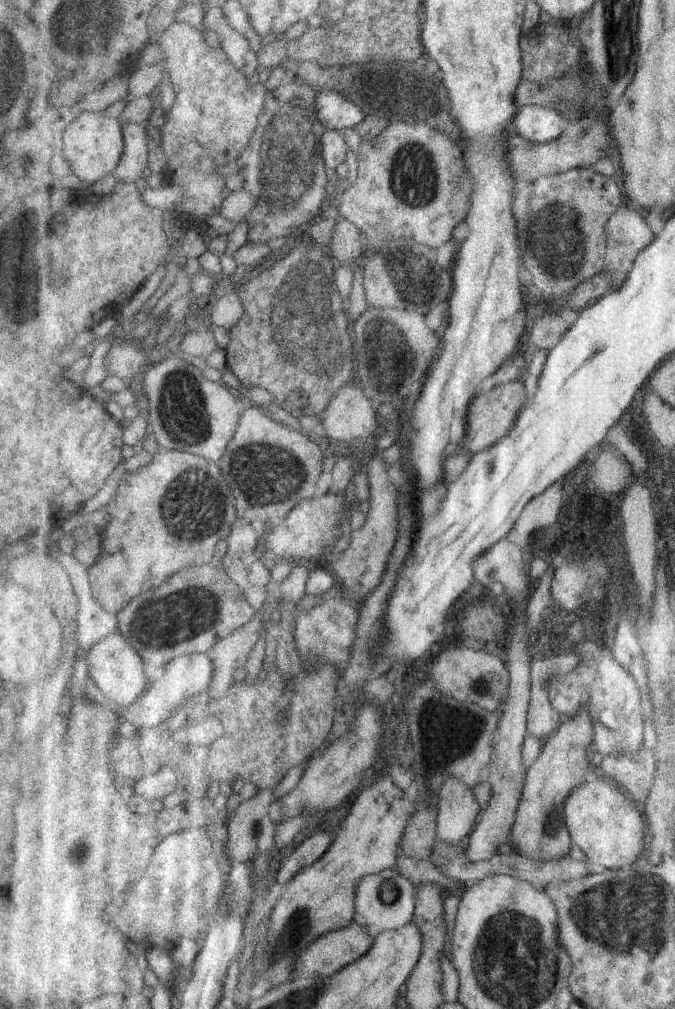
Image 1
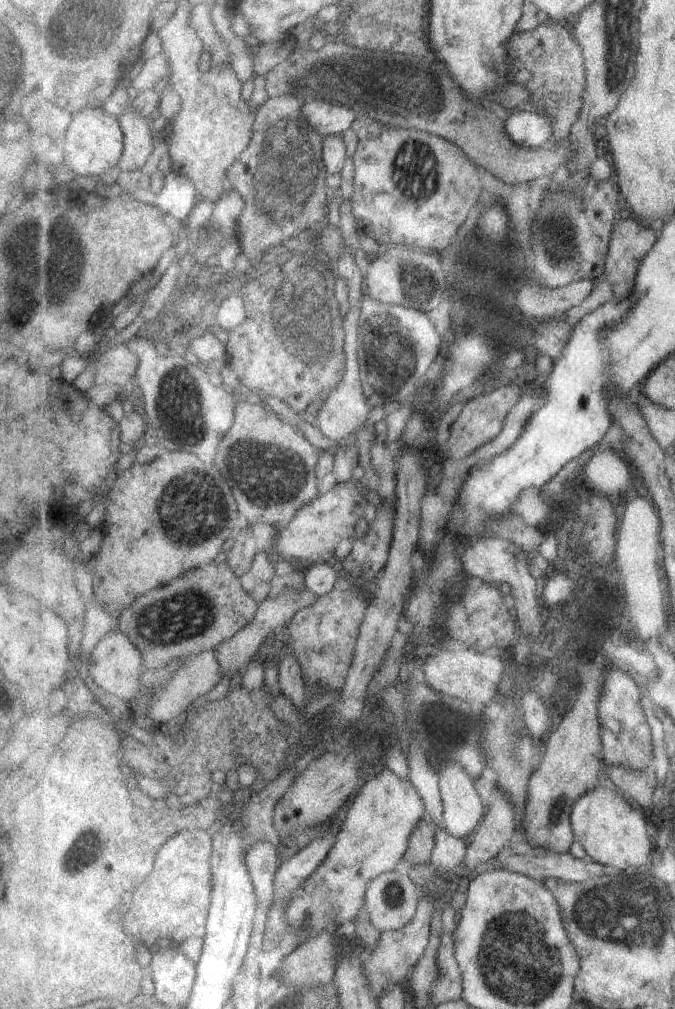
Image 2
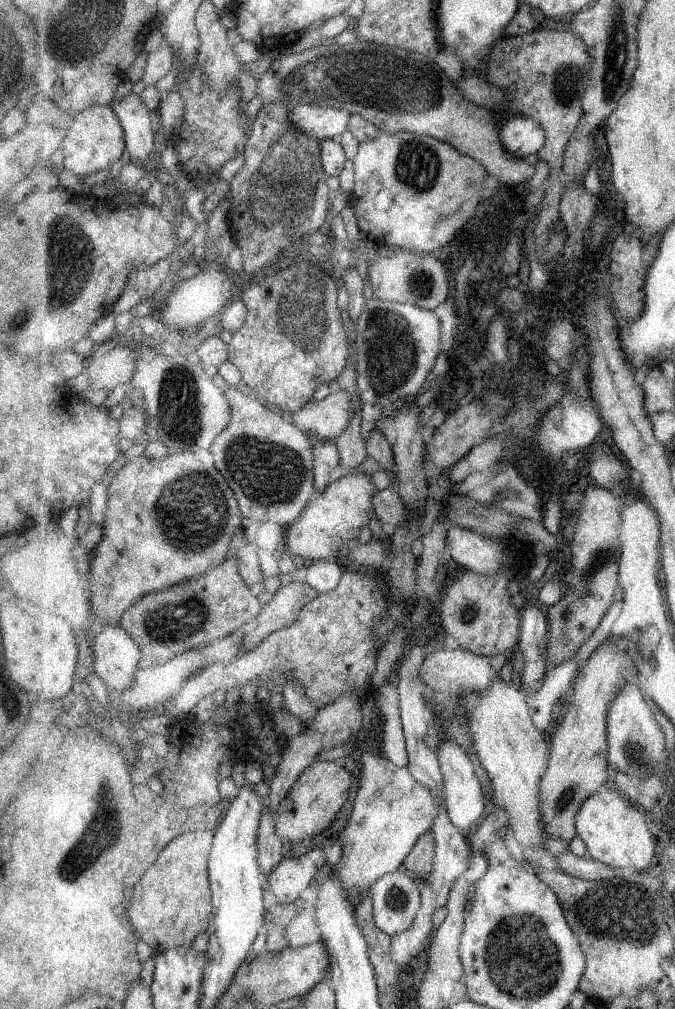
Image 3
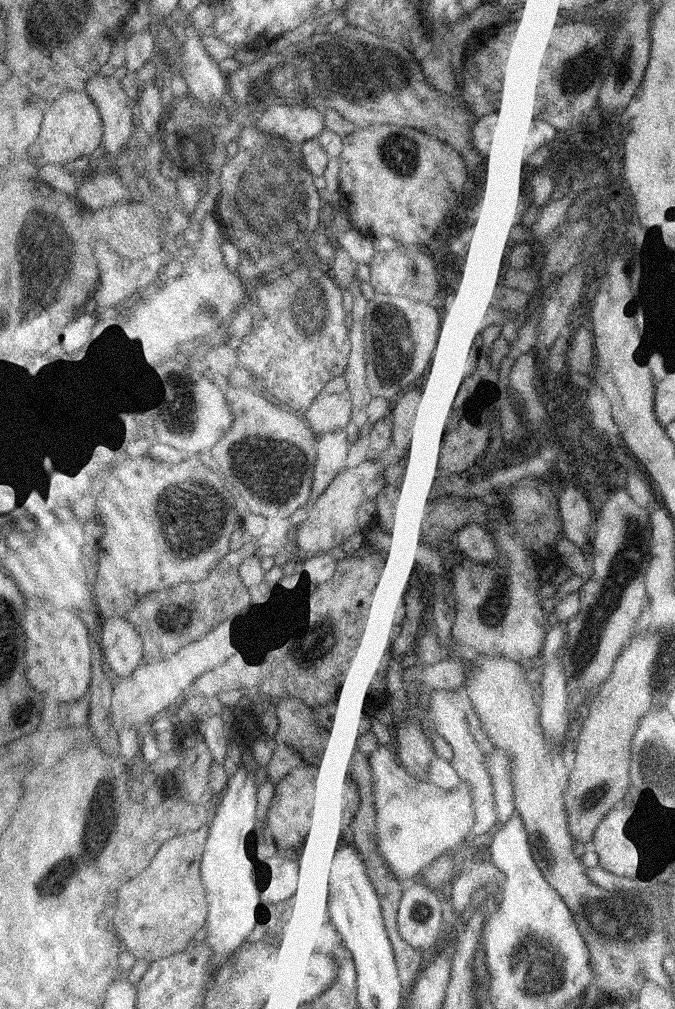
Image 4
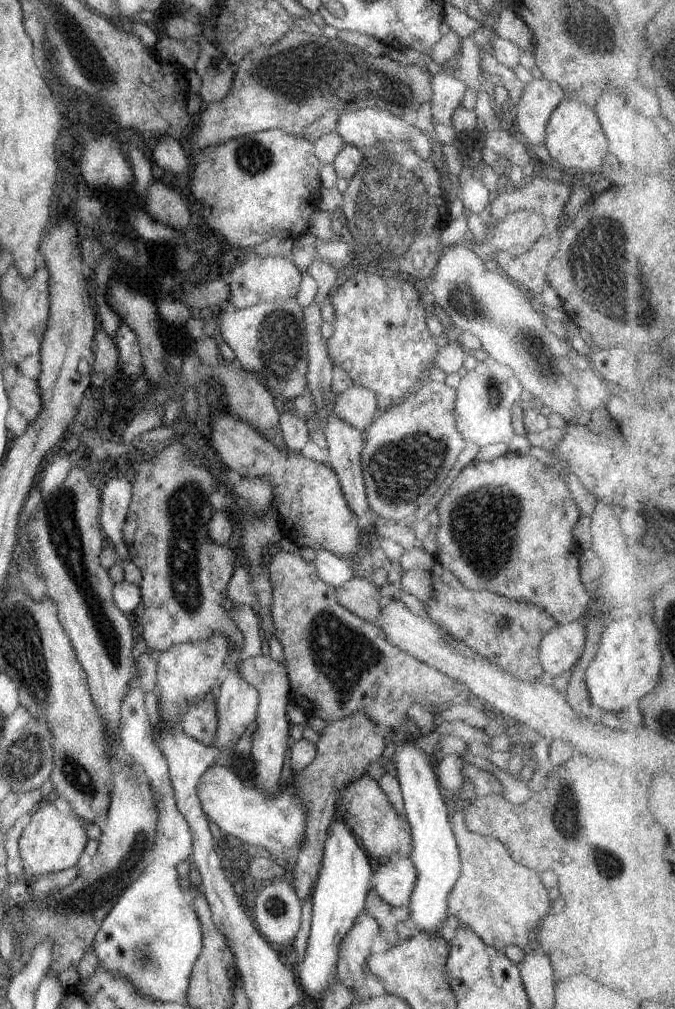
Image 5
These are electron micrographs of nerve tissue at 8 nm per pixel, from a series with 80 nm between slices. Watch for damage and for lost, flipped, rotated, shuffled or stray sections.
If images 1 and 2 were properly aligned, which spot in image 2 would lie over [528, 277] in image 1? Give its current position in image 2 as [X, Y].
[528, 277]

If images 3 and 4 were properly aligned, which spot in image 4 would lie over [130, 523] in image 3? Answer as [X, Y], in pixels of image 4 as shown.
[130, 521]

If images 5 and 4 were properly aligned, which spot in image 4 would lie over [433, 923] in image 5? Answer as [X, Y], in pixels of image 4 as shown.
[233, 924]

